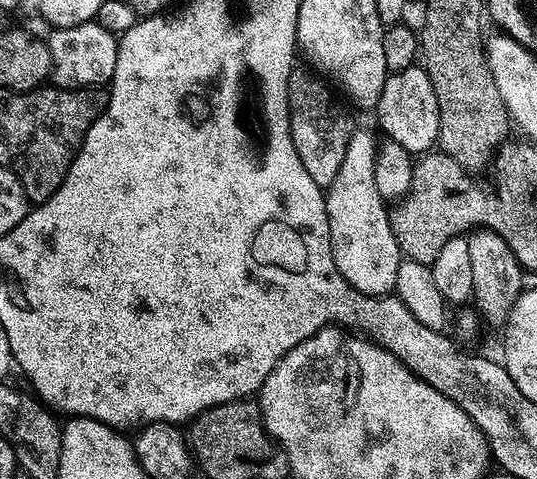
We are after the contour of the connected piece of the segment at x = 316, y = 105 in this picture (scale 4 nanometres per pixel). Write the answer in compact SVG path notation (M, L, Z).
M301 66L294 67L289 79L289 125L295 150L303 166L307 166L307 174L311 174L311 178L315 178L317 185L325 190L331 182L335 182L336 175L339 174L339 166L343 166L343 154L347 154L347 142L351 142L355 125L349 121L344 106L339 101L333 100L334 89L316 71L308 71L304 72Z

